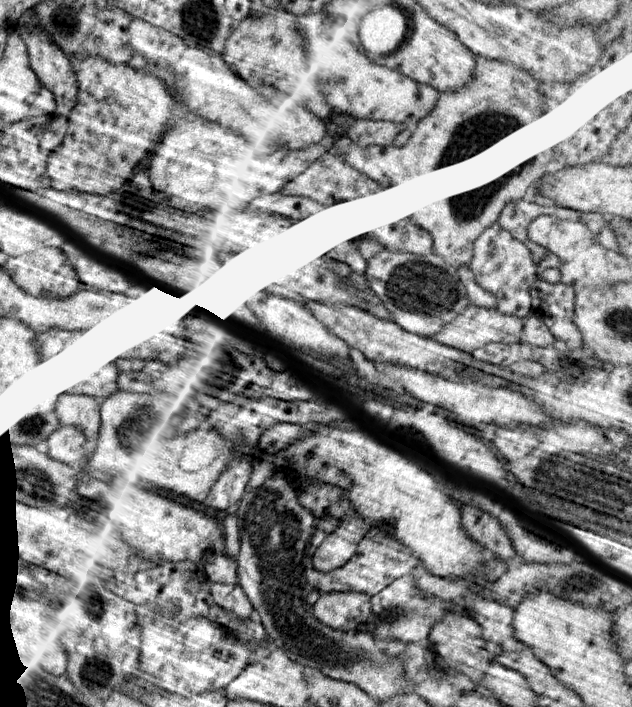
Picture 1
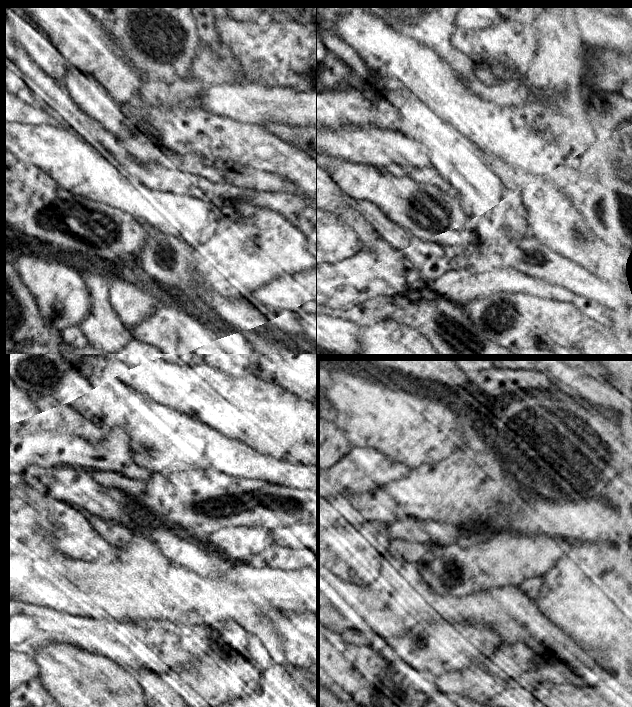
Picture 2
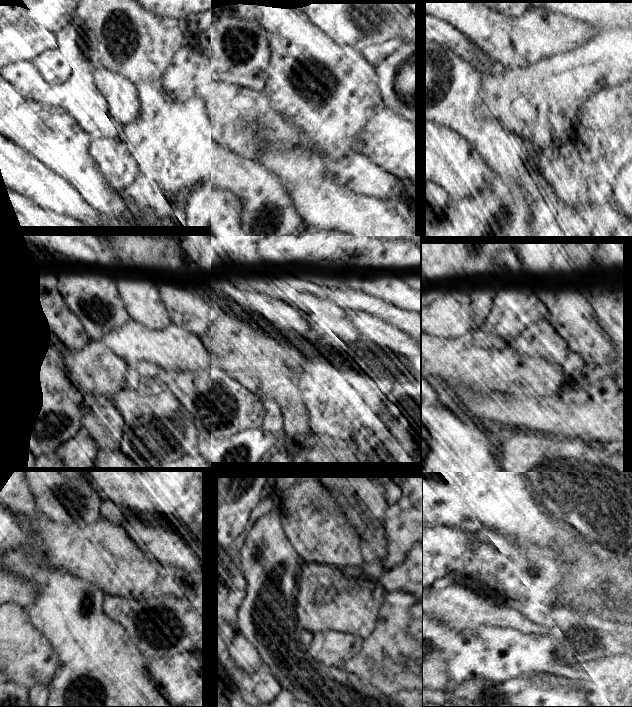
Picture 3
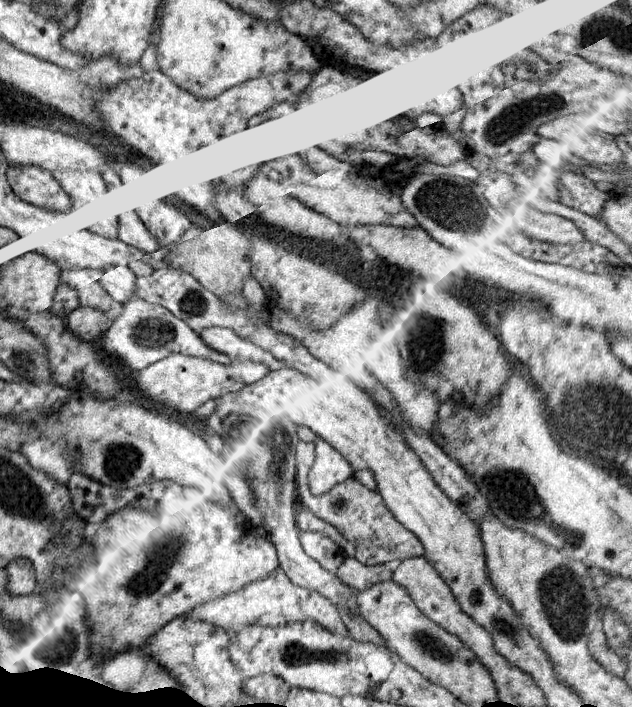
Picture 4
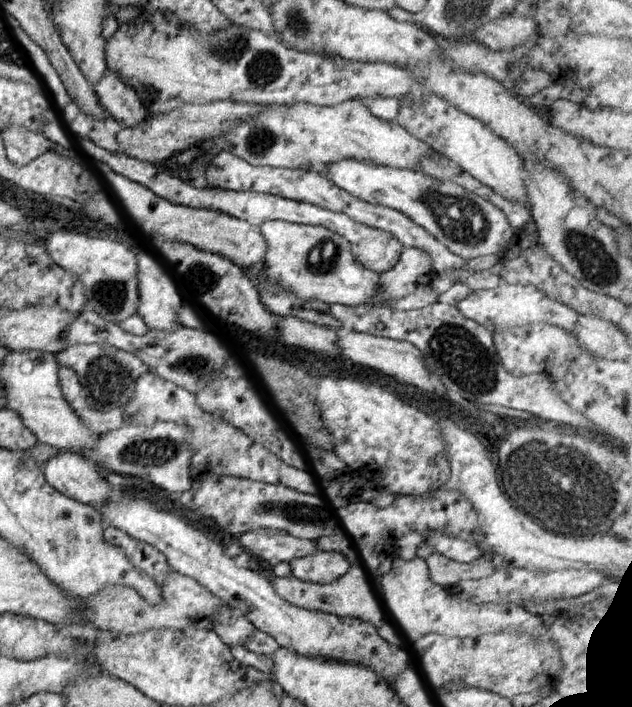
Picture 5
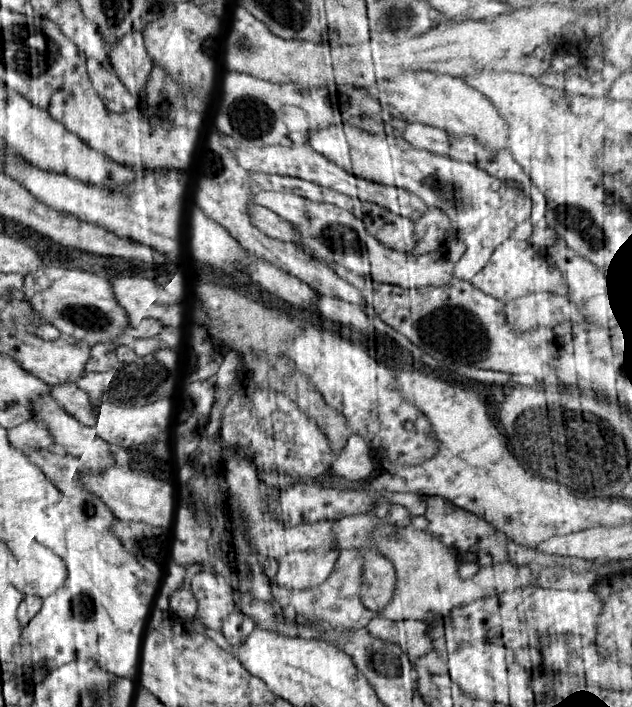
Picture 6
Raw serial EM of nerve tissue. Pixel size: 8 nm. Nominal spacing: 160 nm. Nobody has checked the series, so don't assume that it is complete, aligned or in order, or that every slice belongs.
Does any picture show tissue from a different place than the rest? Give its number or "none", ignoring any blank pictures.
none

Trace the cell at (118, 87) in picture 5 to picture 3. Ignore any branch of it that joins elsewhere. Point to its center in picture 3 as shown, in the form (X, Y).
(122, 100)

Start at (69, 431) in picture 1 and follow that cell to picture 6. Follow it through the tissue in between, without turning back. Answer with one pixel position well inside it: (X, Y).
(31, 434)

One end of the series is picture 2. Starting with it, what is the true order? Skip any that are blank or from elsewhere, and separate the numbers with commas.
2, 5, 6, 3, 1, 4

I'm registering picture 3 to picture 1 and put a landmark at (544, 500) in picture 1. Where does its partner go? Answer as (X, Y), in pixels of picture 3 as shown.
(556, 495)

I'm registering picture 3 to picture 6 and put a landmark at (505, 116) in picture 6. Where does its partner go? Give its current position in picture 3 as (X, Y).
(514, 203)

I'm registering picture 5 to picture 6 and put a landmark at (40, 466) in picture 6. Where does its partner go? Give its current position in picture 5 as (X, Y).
(31, 453)

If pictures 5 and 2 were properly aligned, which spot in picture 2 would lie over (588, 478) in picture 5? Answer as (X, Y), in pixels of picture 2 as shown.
(584, 433)

